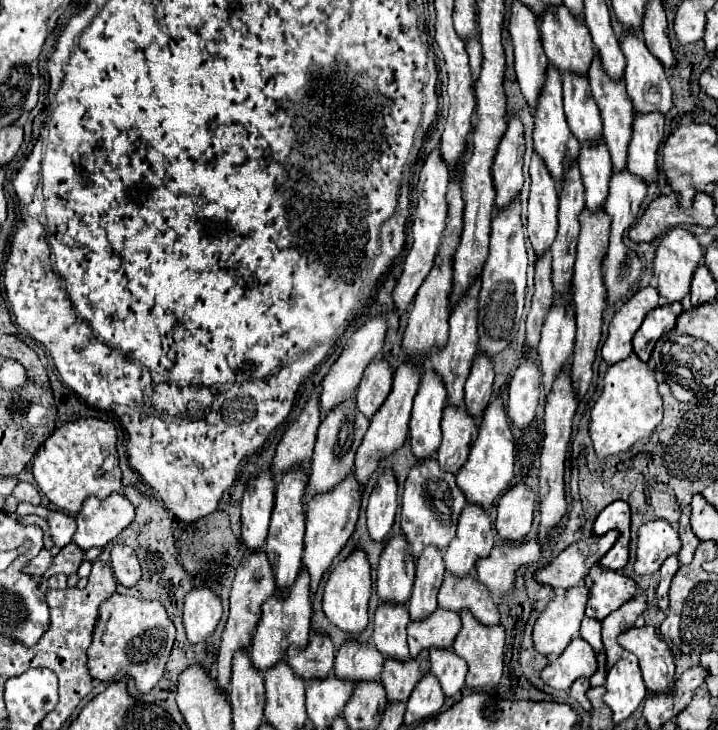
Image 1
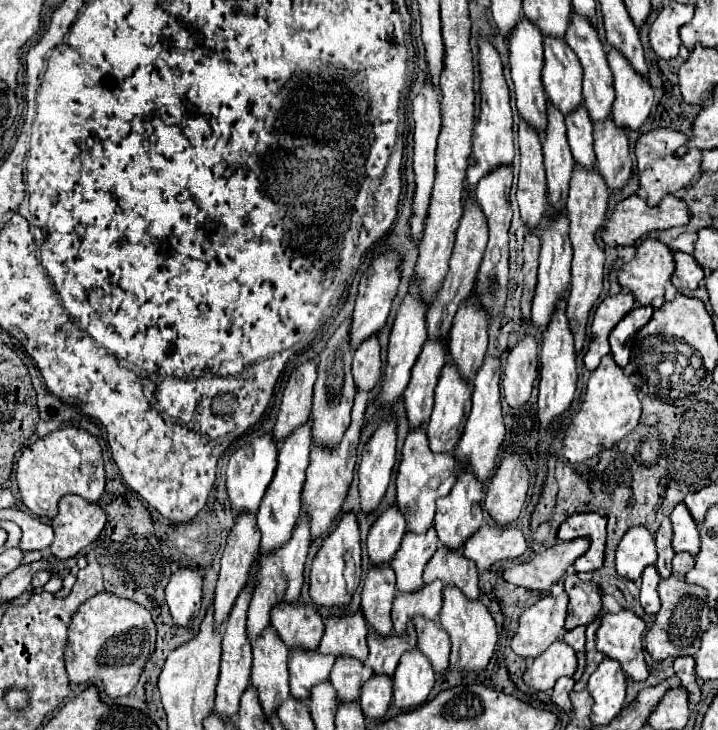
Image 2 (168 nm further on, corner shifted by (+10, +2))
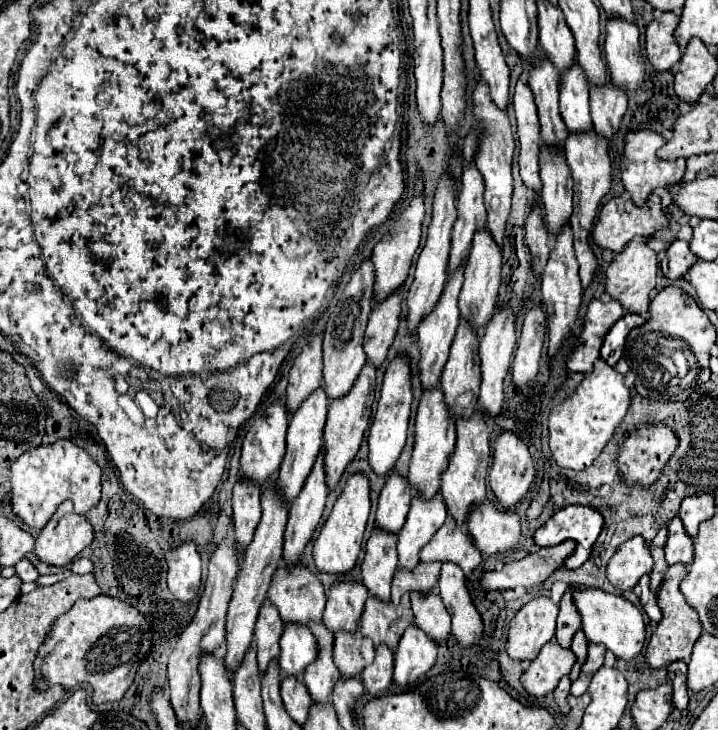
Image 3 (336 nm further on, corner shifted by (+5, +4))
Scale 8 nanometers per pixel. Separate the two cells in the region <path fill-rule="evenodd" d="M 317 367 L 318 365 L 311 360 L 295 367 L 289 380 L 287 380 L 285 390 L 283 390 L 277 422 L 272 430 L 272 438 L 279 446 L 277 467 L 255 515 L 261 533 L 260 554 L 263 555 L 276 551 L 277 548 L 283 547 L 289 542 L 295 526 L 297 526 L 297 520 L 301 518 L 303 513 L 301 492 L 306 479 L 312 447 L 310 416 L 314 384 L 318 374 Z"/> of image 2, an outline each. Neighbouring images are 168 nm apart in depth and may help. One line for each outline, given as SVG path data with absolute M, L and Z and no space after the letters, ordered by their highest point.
M311 360L294 368L284 387L272 438L281 446L293 431L310 422L318 365Z
M310 422L293 431L283 444L278 448L277 467L275 474L264 499L260 503L259 510L256 513L256 523L261 533L260 554L269 554L276 551L277 548L283 547L289 542L298 518L301 518L302 500L301 492L306 479L306 470L310 462L310 452L312 447Z

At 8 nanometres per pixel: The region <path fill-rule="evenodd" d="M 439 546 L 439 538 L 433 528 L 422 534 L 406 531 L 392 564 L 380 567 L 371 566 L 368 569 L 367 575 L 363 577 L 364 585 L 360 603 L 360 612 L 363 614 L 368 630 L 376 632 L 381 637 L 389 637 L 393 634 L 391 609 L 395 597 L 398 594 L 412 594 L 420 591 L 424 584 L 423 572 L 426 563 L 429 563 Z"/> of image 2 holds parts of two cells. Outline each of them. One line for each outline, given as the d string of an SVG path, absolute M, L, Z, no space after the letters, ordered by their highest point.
M433 528L422 534L405 532L401 547L390 564L396 575L398 594L420 591L424 584L426 563L429 563L439 546L439 538Z
M390 565L371 566L364 579L361 593L361 610L368 630L376 632L381 637L389 637L394 632L391 619L391 609L395 597L396 575Z

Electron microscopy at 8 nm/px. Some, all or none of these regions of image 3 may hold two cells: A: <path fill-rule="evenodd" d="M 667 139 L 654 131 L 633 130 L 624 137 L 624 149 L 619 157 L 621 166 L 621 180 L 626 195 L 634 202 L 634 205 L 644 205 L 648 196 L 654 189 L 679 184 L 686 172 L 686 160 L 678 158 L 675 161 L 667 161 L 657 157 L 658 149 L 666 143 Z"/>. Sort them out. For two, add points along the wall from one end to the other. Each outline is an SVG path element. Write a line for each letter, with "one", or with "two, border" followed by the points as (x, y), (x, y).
A: one

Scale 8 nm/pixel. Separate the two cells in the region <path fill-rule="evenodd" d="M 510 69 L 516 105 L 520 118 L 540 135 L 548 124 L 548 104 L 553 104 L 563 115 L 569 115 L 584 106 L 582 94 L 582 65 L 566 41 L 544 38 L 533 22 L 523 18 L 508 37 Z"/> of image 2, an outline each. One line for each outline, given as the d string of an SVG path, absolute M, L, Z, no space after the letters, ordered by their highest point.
M523 18L518 22L517 27L510 32L508 37L508 49L510 53L510 69L513 80L514 93L516 96L516 105L520 118L525 124L528 124L534 131L540 135L548 124L548 104L550 103L542 83L542 67L544 67L544 37L533 22Z
M544 38L544 67L542 83L548 101L563 115L584 106L582 94L582 65L566 41Z

